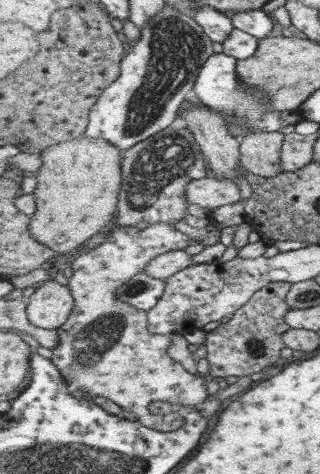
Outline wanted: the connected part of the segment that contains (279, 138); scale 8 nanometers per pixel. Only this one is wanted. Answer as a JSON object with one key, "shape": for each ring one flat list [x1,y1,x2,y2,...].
{"shape":[[282,132,250,133,241,139,243,168,260,177,276,177,283,171,281,154,285,134]]}

